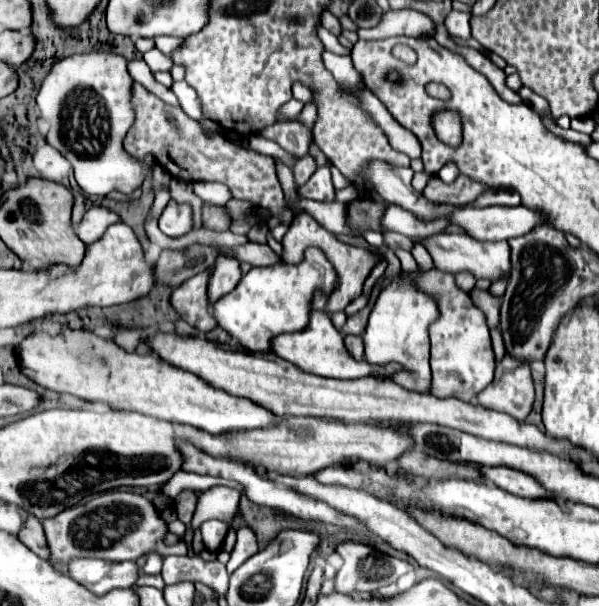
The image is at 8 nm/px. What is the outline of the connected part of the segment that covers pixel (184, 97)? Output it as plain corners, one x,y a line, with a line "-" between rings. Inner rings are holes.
182,80
182,82
174,82
172,84
172,92
176,94
178,98
178,104
180,108
194,120
206,120
204,116
204,110
202,110
202,104
198,100
198,94

